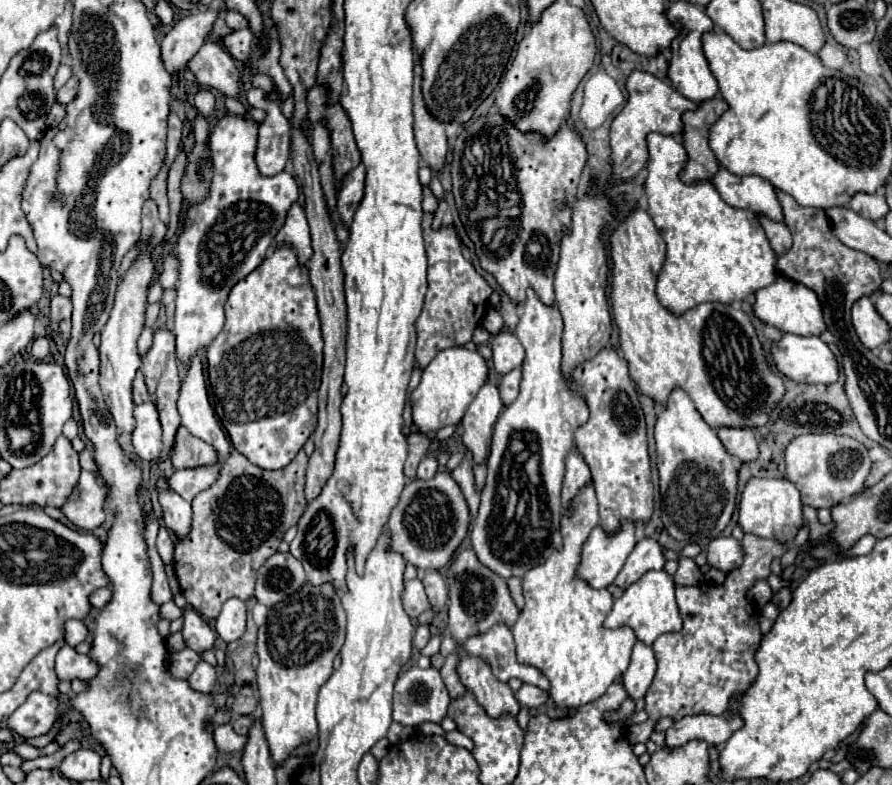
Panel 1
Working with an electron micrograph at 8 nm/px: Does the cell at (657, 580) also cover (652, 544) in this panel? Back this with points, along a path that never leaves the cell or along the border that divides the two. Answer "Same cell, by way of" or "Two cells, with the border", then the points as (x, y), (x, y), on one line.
Two cells, with the border (625, 590), (632, 583), (638, 581), (644, 573), (651, 570), (664, 569)

